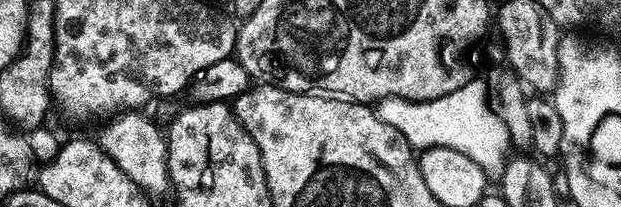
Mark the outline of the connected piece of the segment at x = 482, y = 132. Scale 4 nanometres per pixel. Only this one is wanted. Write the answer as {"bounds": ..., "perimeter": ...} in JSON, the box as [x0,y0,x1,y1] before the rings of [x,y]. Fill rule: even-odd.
{"bounds":[376,80,511,179],"perimeter":[[[481,80],[464,84],[448,96],[427,102],[409,102],[403,98],[382,98],[376,103],[380,120],[392,124],[408,140],[408,144],[419,151],[430,146],[452,148],[464,152],[486,174],[487,179],[501,179],[508,165],[506,153],[511,153],[510,133],[502,115],[492,105],[492,98],[486,95],[486,86]]]}

